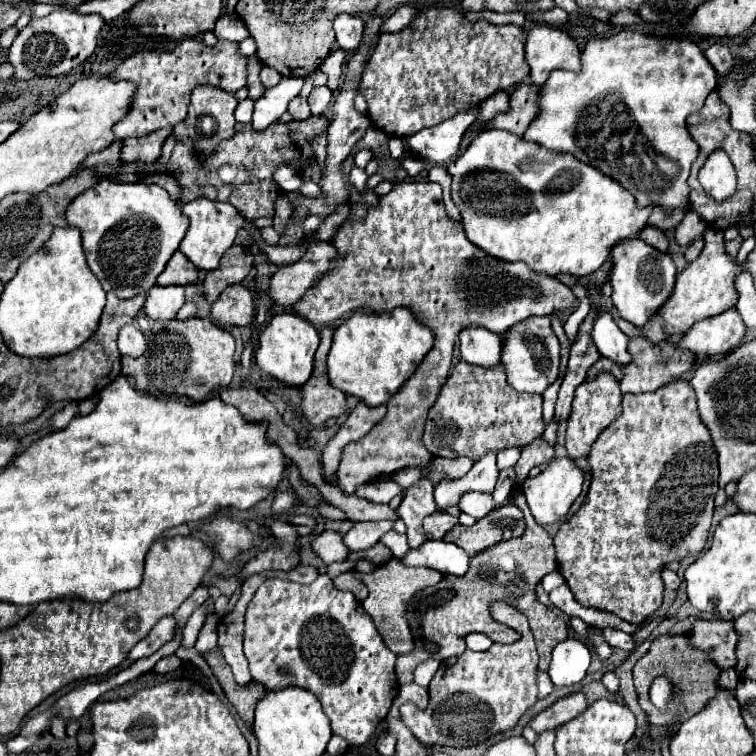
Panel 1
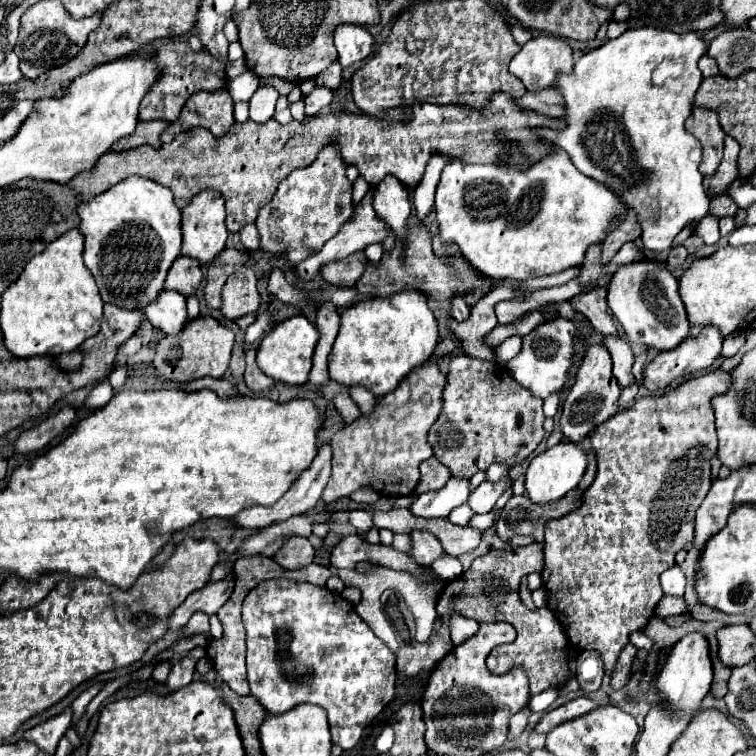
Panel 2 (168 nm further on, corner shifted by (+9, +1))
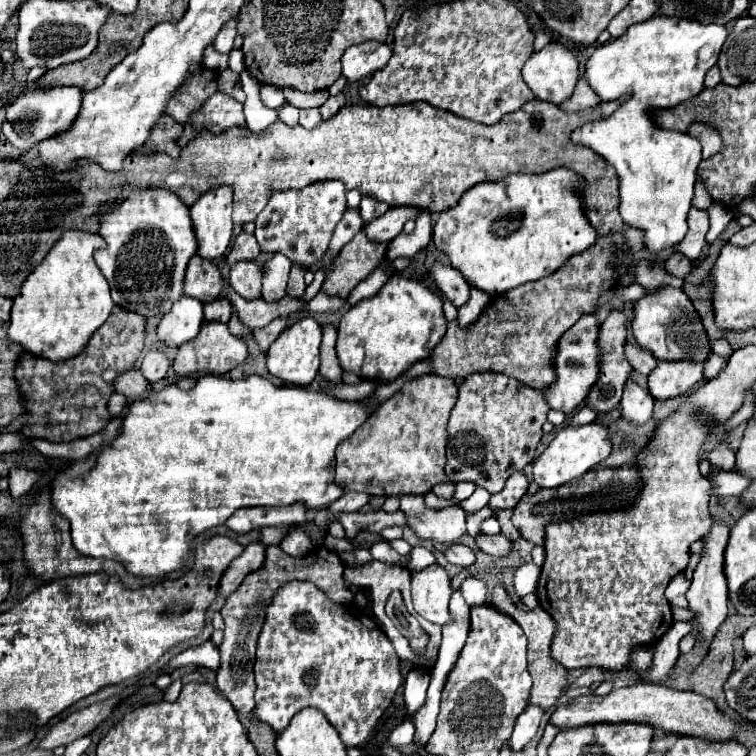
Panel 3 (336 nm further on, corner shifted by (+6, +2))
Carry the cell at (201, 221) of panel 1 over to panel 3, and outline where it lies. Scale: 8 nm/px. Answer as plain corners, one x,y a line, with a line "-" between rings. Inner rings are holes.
222,185
206,191
190,207
192,225
198,241
198,255
204,259
220,259
232,239
232,189

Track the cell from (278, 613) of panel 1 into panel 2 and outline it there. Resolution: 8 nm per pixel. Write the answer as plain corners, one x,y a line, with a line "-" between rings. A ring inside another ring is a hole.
275,578
275,580
265,580
263,584
259,584
255,590
249,592
247,600
243,602
243,624
247,628
247,678
249,678
249,686
251,686
251,696
255,696
259,700
259,704
269,712
269,714
281,714
287,712
291,708
295,708
301,702
307,704
317,704
321,706
327,716
329,716
329,728
331,728
331,736
333,736
333,744
341,746
343,750
351,750
359,740
361,734
365,730
365,726
369,726
373,722
373,718
391,702
394,698
395,683
397,680
397,671
395,666
396,656
373,634
373,630
359,618
359,614
355,612
353,604
347,604
347,600
343,600
339,594
329,592
327,588
319,588
313,584
295,584
295,580
285,580
285,578

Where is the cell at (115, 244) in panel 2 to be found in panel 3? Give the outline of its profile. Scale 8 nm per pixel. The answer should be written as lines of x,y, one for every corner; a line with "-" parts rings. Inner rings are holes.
140,187
134,195
130,195
122,203
110,205
110,211
106,211
106,215
102,215
100,219
98,235
106,241
106,247
94,253
94,261
110,285
112,301
118,307
142,317
168,313
172,303
182,297
182,281
184,281
186,265
188,265
188,259
196,255
196,249
198,249
188,207
180,203
176,195
168,189

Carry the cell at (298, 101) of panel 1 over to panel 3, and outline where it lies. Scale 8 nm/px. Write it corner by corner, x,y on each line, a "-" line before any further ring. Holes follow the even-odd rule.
300,109
300,125
306,129
316,127
322,121
318,109

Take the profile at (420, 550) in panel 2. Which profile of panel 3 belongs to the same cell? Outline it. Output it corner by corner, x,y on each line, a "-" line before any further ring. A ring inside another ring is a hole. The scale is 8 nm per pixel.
452,543
446,547
444,551
446,559
452,563
452,565
460,565
460,567
468,567
474,563
474,551
466,545
460,545
460,543

